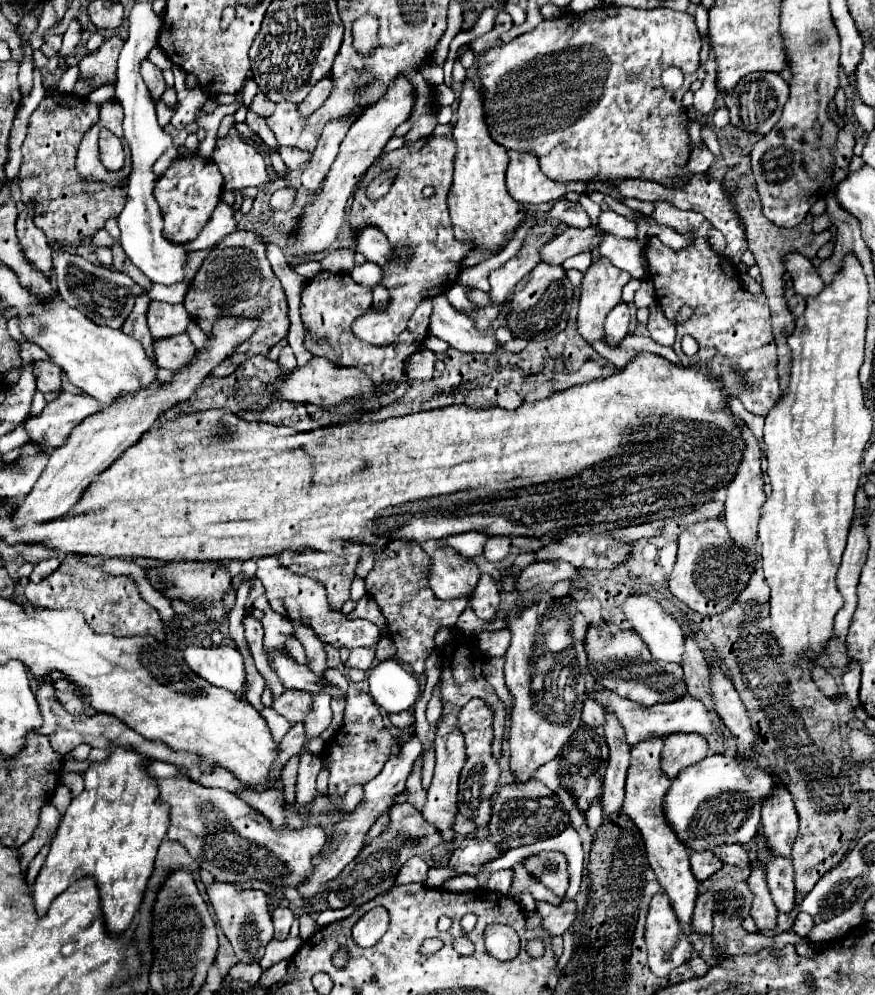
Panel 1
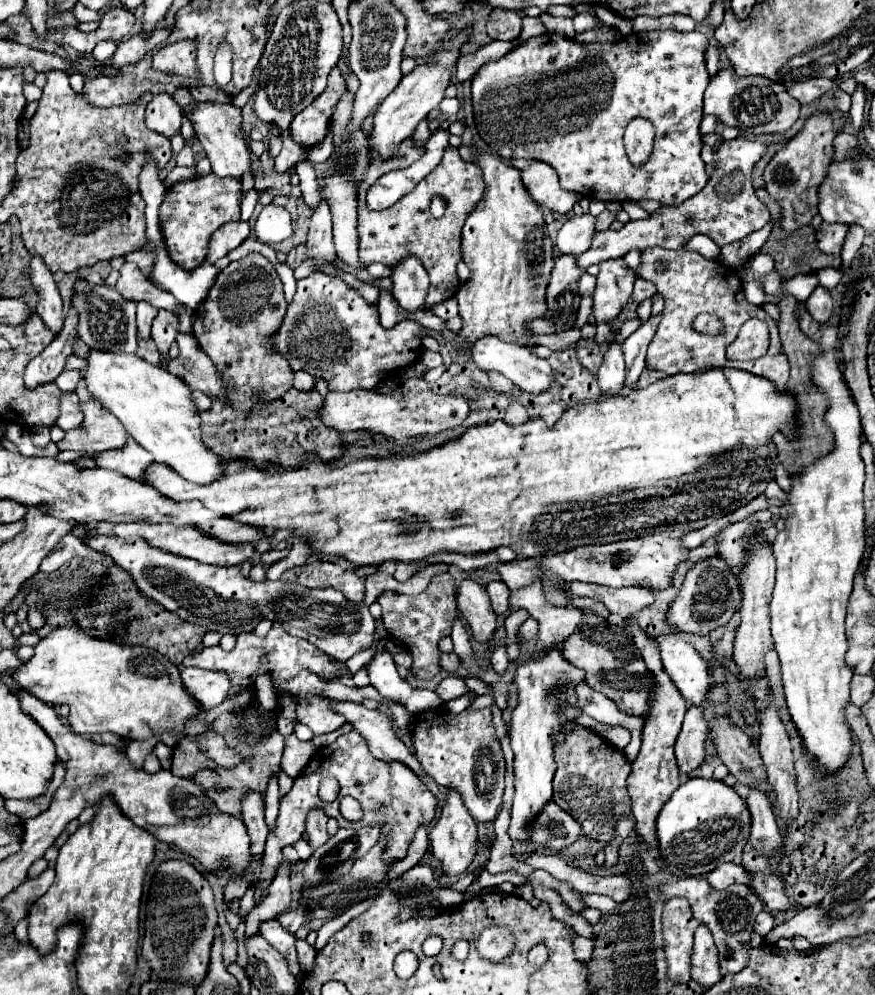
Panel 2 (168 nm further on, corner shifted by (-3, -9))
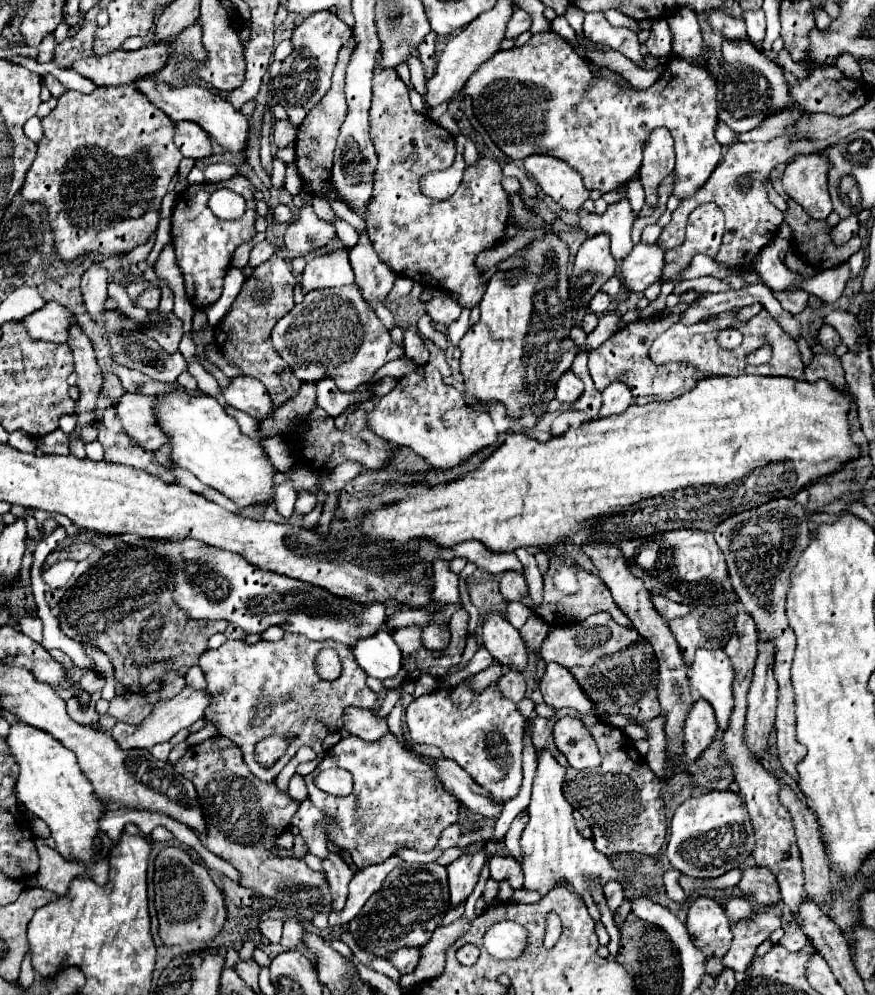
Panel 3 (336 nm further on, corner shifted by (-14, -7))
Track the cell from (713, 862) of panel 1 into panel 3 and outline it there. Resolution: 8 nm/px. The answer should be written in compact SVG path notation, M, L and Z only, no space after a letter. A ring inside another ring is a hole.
M746 868L738 888L744 892L744 896L754 898L760 906L774 906L782 900L778 892L778 882L768 868Z

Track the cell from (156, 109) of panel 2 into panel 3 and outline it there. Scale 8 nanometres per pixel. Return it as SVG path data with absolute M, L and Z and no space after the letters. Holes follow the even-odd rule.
M178 122L176 124L176 146L186 158L204 160L212 156L212 142L206 132L198 124L192 122Z

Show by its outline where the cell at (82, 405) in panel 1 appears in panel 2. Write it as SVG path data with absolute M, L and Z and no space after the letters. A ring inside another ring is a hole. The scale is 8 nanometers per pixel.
M97 400L81 404L83 424L75 430L67 430L65 438L57 442L59 450L75 452L105 452L113 448L123 448L127 432L123 424L109 412L105 412Z

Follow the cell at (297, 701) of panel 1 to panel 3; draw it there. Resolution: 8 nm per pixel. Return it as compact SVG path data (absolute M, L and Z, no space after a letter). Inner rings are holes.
M348 708L344 714L344 728L368 742L378 742L390 730L386 728L386 718L378 718L372 710L362 708Z

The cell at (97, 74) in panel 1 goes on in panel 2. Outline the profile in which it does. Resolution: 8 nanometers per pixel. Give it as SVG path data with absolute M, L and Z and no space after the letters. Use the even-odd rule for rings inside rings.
M163 22L155 28L155 36L153 36L151 40L145 40L141 34L135 34L133 38L123 40L123 42L117 44L115 54L109 58L107 64L113 66L113 68L117 68L117 70L121 70L121 68L125 68L125 66L131 66L131 64L137 64L139 60L143 60L143 56L145 56L149 50L153 50L153 48L157 48L161 42L165 42L169 34L171 34L171 30L167 30Z

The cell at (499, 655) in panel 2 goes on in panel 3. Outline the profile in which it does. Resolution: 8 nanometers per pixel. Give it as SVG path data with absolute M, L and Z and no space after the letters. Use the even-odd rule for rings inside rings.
M510 670L506 672L500 680L498 680L498 686L502 690L502 694L512 700L512 702L520 702L526 694L526 682L524 682L524 676L518 674L516 670Z

